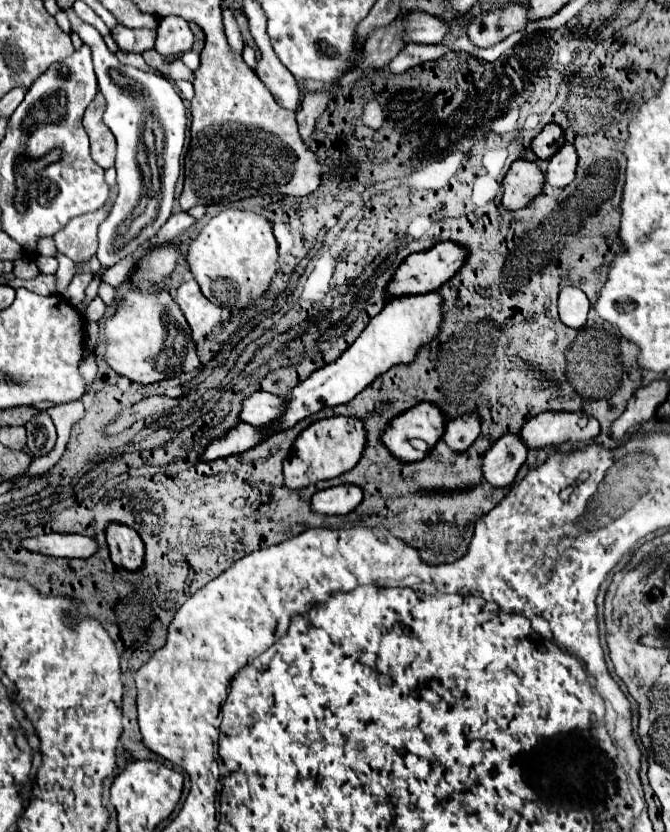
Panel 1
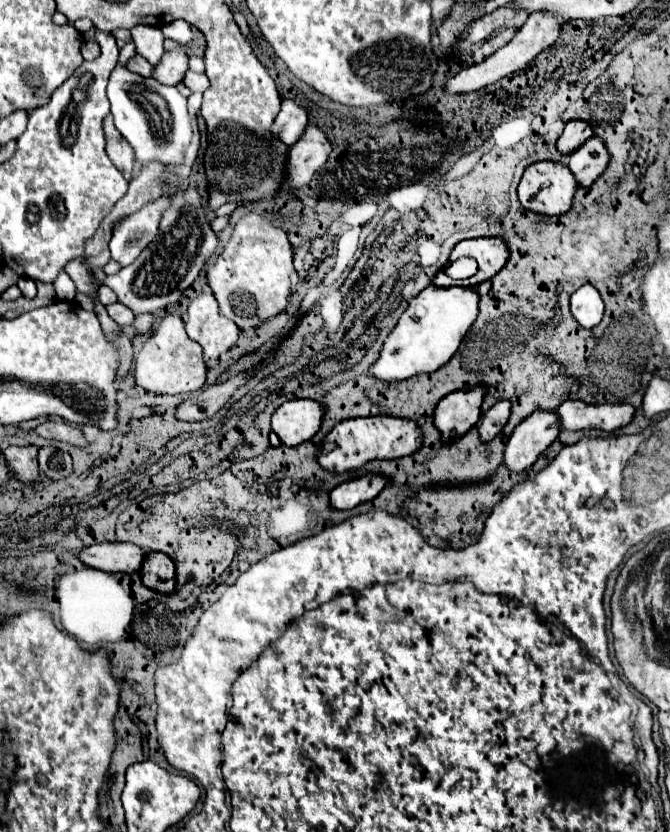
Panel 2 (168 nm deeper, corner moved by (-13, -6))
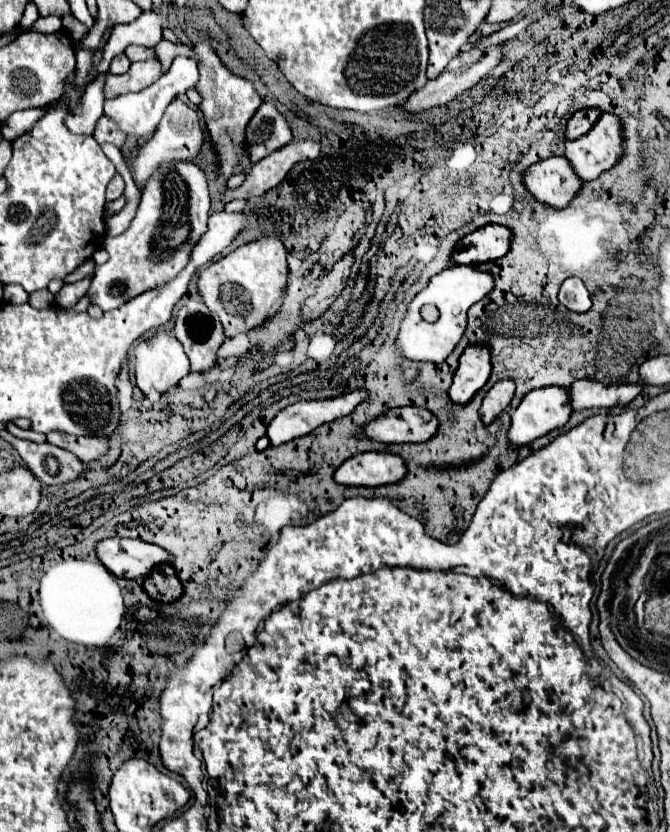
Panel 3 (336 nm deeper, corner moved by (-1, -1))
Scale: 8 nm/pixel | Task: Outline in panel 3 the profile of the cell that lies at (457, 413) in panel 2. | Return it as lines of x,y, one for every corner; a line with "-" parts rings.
468,346
460,356
460,366
456,368
454,382
448,388
448,398
452,404
468,404
470,398
486,384
490,376
490,356
484,346

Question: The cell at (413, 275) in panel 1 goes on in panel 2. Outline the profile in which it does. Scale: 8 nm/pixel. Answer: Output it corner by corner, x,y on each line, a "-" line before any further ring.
478,237
478,239
466,239
460,241
452,255
450,261
456,261
458,257
474,257
478,261
478,273
474,277
468,279
450,279
444,271
438,271
438,275
434,277
434,285
438,287
448,287
448,285
464,285
464,287
472,287
472,285
480,285
482,281
494,277
508,261
508,247
504,245
504,239
498,237

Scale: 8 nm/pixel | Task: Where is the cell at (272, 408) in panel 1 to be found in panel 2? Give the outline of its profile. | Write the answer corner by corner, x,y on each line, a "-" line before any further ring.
312,399
286,401
272,415
272,431
284,445
296,447
318,433
324,413
326,407

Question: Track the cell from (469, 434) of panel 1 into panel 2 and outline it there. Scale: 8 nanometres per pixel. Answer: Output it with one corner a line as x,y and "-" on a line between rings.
504,399
504,401
498,401
494,407
490,407
488,413
484,413
484,417
478,425
482,441
492,441
502,431
502,427
506,425
506,421
510,417
510,409
512,409
512,403
508,399

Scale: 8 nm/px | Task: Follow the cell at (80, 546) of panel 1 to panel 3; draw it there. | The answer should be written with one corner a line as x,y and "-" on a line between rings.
104,538
96,544
96,556
118,578
142,578
156,564
170,562
166,550
134,538

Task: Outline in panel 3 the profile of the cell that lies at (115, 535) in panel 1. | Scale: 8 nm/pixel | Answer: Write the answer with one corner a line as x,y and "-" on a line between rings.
156,564
156,568
144,578
142,588
156,602
172,602
182,594
182,584
170,564

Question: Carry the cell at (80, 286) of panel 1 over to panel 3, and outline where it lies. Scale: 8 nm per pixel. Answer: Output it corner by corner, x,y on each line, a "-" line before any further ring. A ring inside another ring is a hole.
192,162
164,164
164,168
160,168
160,172
152,176
152,184
144,188
142,202
130,228
120,236
108,236
104,240
104,248
108,250
110,260
102,264
102,270
100,266
95,268
88,290
91,304
100,306
104,312
114,310
132,300
134,296
164,286
168,280
176,278
186,268
192,248
208,230
208,210
210,196
204,172
-
116,258
122,260
118,262
-
122,278
128,280
122,282

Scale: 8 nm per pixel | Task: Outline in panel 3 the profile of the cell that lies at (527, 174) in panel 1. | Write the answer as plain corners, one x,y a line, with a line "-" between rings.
550,156
526,168
522,184
538,202
564,208
580,190
582,180
572,172
564,156

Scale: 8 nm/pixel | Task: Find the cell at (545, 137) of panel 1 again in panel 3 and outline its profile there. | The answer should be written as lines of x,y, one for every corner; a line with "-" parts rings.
586,108
586,110
574,112
566,124
566,138
576,140
576,138
584,136
592,128
592,124
598,120
598,116
600,116
600,110
596,110
596,108

